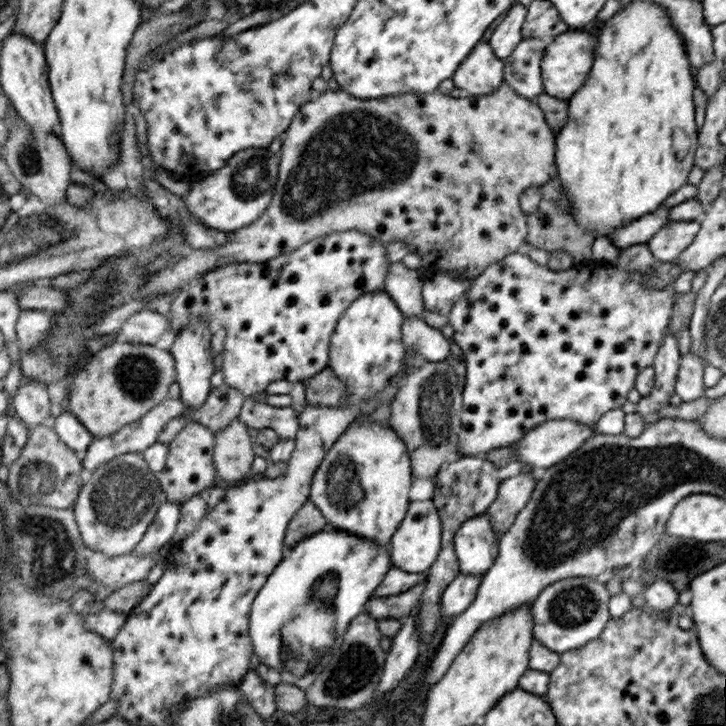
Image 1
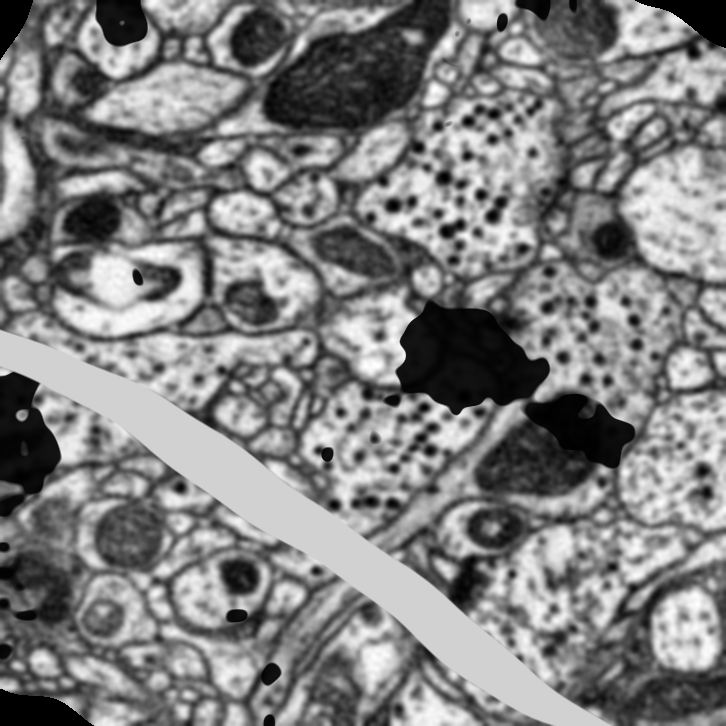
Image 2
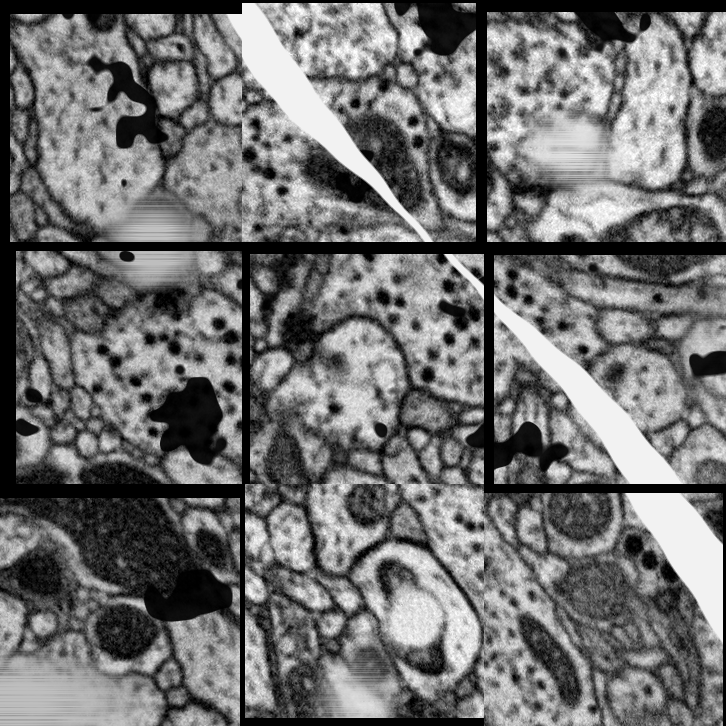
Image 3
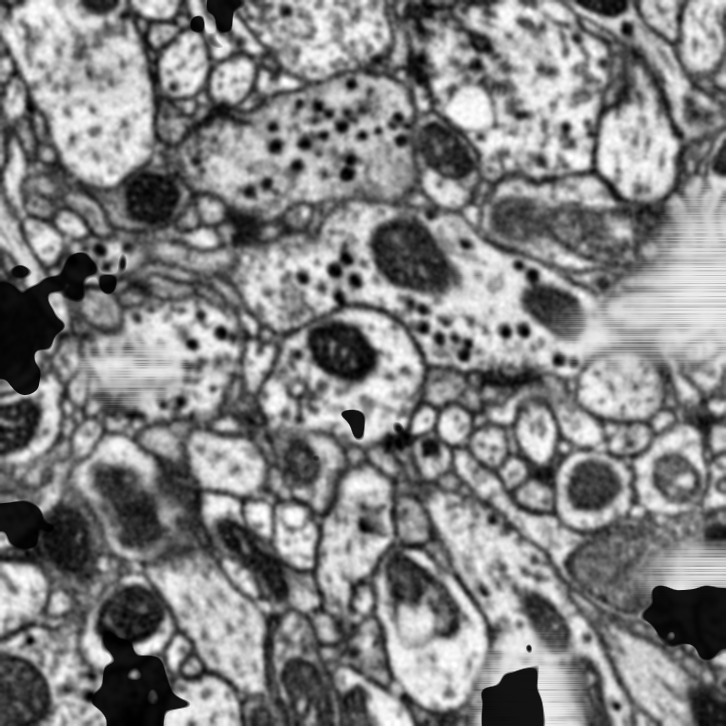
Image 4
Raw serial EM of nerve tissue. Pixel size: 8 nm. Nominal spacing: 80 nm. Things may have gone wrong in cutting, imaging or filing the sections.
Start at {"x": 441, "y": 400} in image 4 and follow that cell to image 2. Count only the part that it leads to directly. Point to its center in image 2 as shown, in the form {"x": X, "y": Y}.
{"x": 330, "y": 372}

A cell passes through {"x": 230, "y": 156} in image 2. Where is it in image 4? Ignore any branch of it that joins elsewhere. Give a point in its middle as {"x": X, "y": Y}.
{"x": 240, "y": 575}

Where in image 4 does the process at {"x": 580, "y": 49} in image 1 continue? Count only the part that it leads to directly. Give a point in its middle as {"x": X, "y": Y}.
{"x": 183, "y": 68}

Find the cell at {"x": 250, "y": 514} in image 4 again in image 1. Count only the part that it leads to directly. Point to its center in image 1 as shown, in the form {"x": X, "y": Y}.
{"x": 476, "y": 544}

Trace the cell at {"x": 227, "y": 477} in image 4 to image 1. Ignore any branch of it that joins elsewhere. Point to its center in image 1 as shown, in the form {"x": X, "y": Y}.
{"x": 544, "y": 446}

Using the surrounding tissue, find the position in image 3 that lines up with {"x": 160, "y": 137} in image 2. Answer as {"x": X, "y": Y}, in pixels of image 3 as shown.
{"x": 269, "y": 645}

